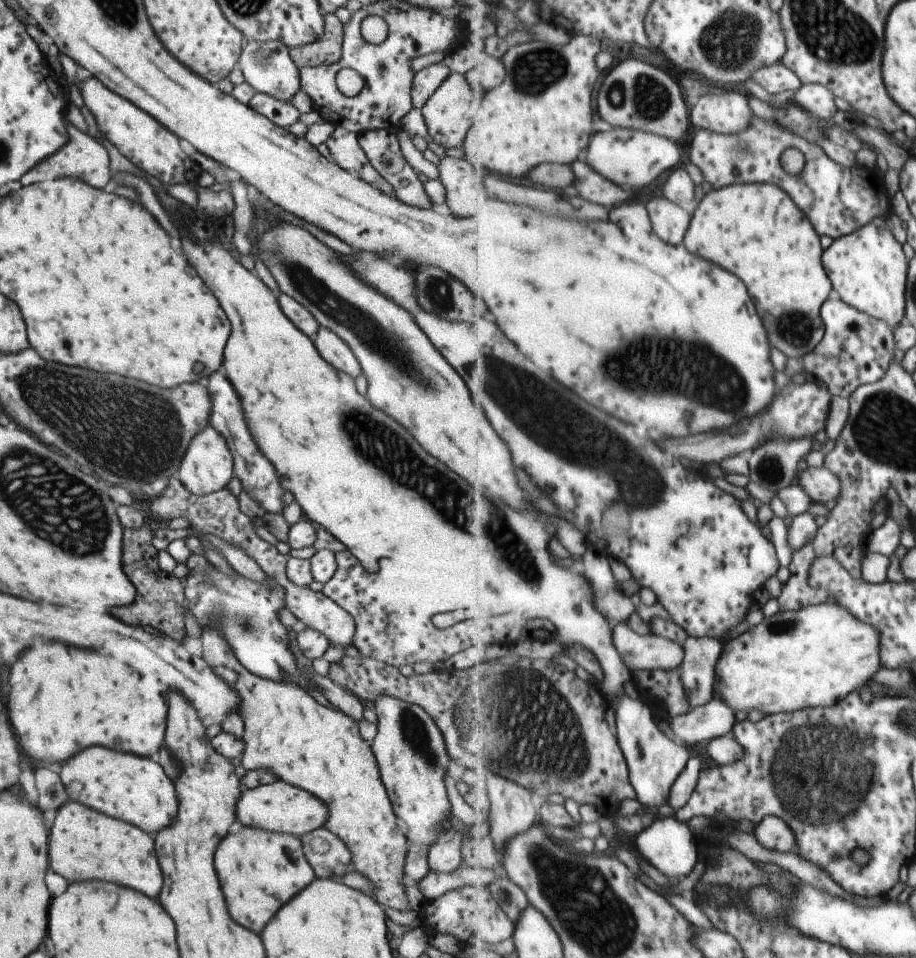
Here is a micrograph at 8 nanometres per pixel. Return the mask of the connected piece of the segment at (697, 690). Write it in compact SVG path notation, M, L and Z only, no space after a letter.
M689 636L683 645L686 655L679 672L693 710L711 700L716 665L723 652L723 644L713 637Z

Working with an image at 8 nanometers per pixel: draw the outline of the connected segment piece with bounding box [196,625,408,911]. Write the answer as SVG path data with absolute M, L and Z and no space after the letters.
M205 625L201 629L200 639L197 640L196 644L198 645L198 651L201 652L201 658L205 660L205 664L215 672L215 666L221 666L221 668L229 668L229 670L237 670L237 678L235 678L235 686L229 684L229 688L235 688L237 696L239 696L239 704L241 704L241 720L243 720L243 740L245 740L245 752L243 752L243 768L245 770L255 770L255 768L271 768L273 774L283 780L283 782L289 782L293 786L301 786L303 790L307 790L309 794L313 794L315 798L323 800L325 806L329 808L329 818L327 818L327 824L325 828L328 831L331 831L335 836L338 836L338 839L349 848L351 854L351 864L357 872L363 872L363 875L366 876L366 879L370 880L370 883L374 886L373 898L375 898L377 904L382 908L389 907L394 911L405 911L408 910L407 899L401 887L401 879L404 879L404 882L407 881L404 878L404 872L402 871L405 854L407 852L407 843L406 838L399 830L397 830L397 824L395 824L395 814L391 810L391 804L389 804L389 798L383 790L383 784L379 780L379 770L377 770L377 764L375 764L375 758L373 758L373 753L371 752L370 745L368 741L361 739L359 732L357 731L357 725L353 720L349 720L347 716L343 716L341 712L337 710L331 710L319 702L315 702L307 691L301 687L295 686L295 683L292 683L292 680L281 680L281 682L273 682L273 680L263 680L259 676L253 676L251 672L245 672L241 668L241 664L237 664L237 658L233 658L233 651L230 651L230 646L226 643L226 640L216 631L216 628L213 625Z

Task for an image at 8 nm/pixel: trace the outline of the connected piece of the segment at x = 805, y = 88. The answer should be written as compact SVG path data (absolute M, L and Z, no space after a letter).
M805 83L796 92L794 102L825 122L831 122L838 110L834 92L819 83Z

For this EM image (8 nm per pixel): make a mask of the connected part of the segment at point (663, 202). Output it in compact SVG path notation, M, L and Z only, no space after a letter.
M664 196L652 198L646 207L653 222L653 232L657 232L659 238L673 246L684 244L686 232L692 222L691 209L687 210Z

